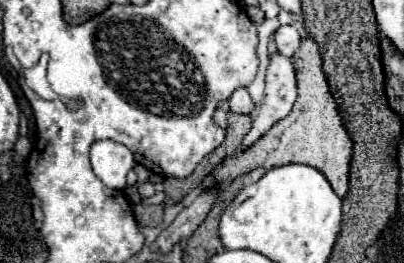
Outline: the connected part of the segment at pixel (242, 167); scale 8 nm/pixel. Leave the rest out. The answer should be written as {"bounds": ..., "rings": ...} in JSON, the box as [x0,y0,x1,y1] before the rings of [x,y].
{"bounds":[211,38,351,199],"rings":[[[313,38],[301,40],[301,46],[297,48],[293,56],[293,64],[297,70],[297,86],[299,94],[295,100],[295,106],[291,114],[277,124],[271,126],[267,134],[263,134],[253,146],[247,150],[239,150],[235,156],[223,160],[211,176],[217,188],[233,182],[237,176],[243,176],[255,168],[277,168],[285,164],[307,164],[323,172],[327,176],[331,188],[337,192],[337,196],[343,199],[349,190],[349,167],[351,161],[351,140],[347,130],[341,124],[341,116],[337,112],[337,104],[329,92],[325,74],[321,70],[321,56],[317,42]]]}

